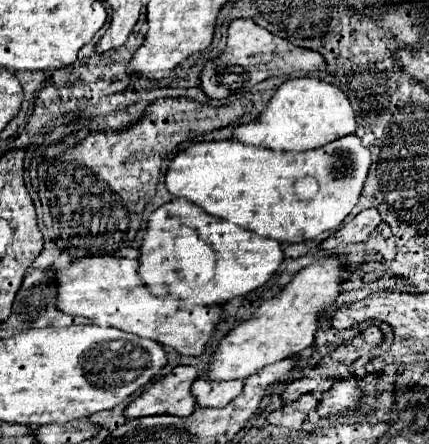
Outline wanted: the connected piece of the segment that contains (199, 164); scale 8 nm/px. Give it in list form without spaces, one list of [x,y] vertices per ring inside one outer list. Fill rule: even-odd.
[[[348,135],[340,141],[332,141],[332,145],[324,145],[324,149],[312,149],[308,153],[282,153],[256,149],[240,145],[234,139],[228,139],[212,143],[194,143],[186,151],[178,153],[170,161],[170,167],[164,175],[164,183],[174,197],[186,197],[188,201],[206,209],[210,215],[236,223],[242,229],[248,229],[260,237],[276,239],[280,243],[300,243],[304,239],[314,239],[324,231],[334,231],[342,225],[346,215],[358,203],[368,169],[370,153],[356,135]],[[304,177],[312,177],[318,185],[316,193],[310,199],[302,199],[294,191],[296,181]]]

